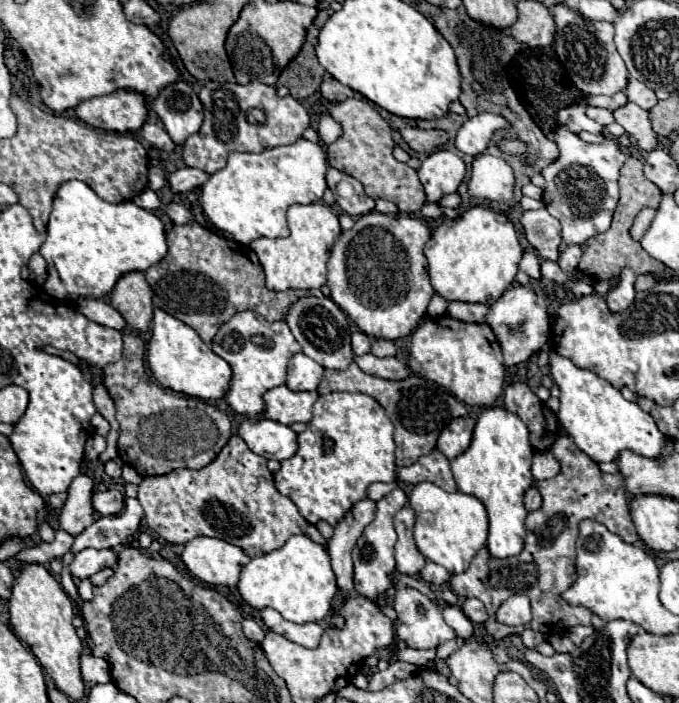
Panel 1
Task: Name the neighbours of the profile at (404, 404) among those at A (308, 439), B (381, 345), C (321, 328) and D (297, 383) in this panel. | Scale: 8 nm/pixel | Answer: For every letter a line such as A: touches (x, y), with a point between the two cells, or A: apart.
A: touches (382, 408)
B: apart
C: touches (339, 369)
D: touches (321, 379)

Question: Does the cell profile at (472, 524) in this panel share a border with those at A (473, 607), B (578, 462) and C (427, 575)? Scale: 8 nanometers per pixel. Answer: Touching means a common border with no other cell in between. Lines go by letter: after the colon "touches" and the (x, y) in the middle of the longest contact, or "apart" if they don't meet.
A: apart
B: touches (470, 562)
C: touches (440, 566)

